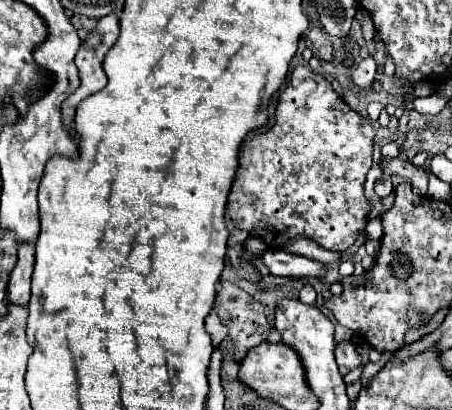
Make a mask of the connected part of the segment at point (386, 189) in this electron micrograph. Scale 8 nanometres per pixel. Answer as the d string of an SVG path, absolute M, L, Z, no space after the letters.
M380 177L374 185L374 190L376 194L381 197L385 198L391 194L393 191L393 184L391 178L383 178Z

